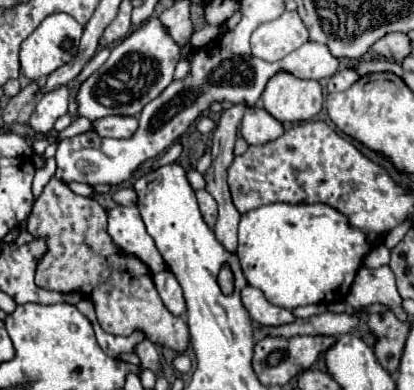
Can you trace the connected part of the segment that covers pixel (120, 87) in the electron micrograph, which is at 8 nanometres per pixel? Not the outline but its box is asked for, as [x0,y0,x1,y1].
[77,17,181,121]

